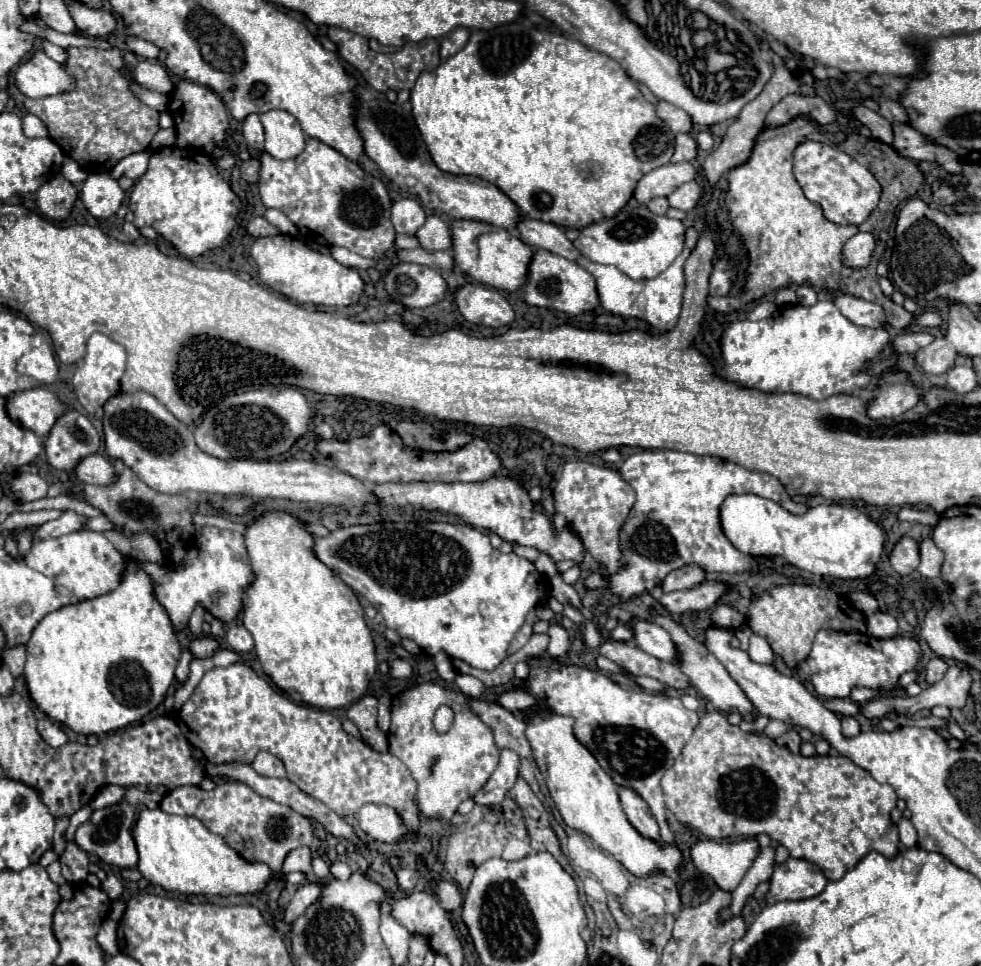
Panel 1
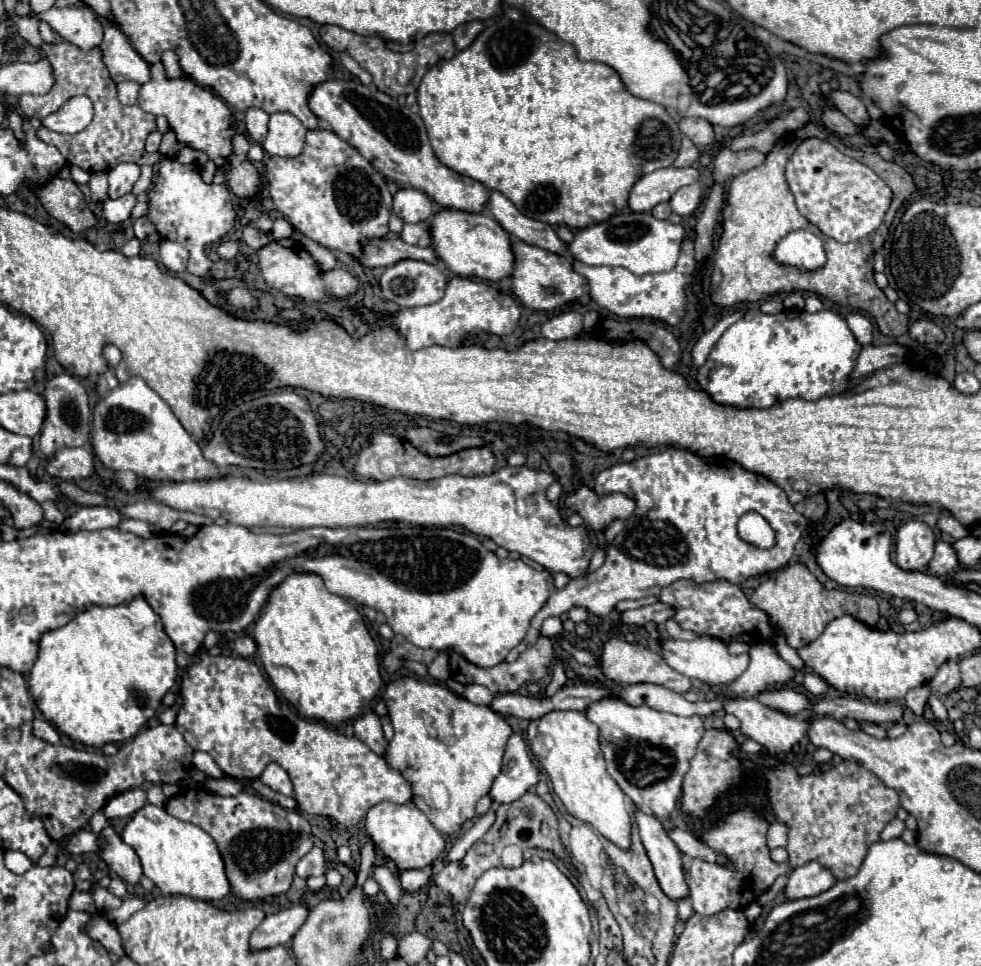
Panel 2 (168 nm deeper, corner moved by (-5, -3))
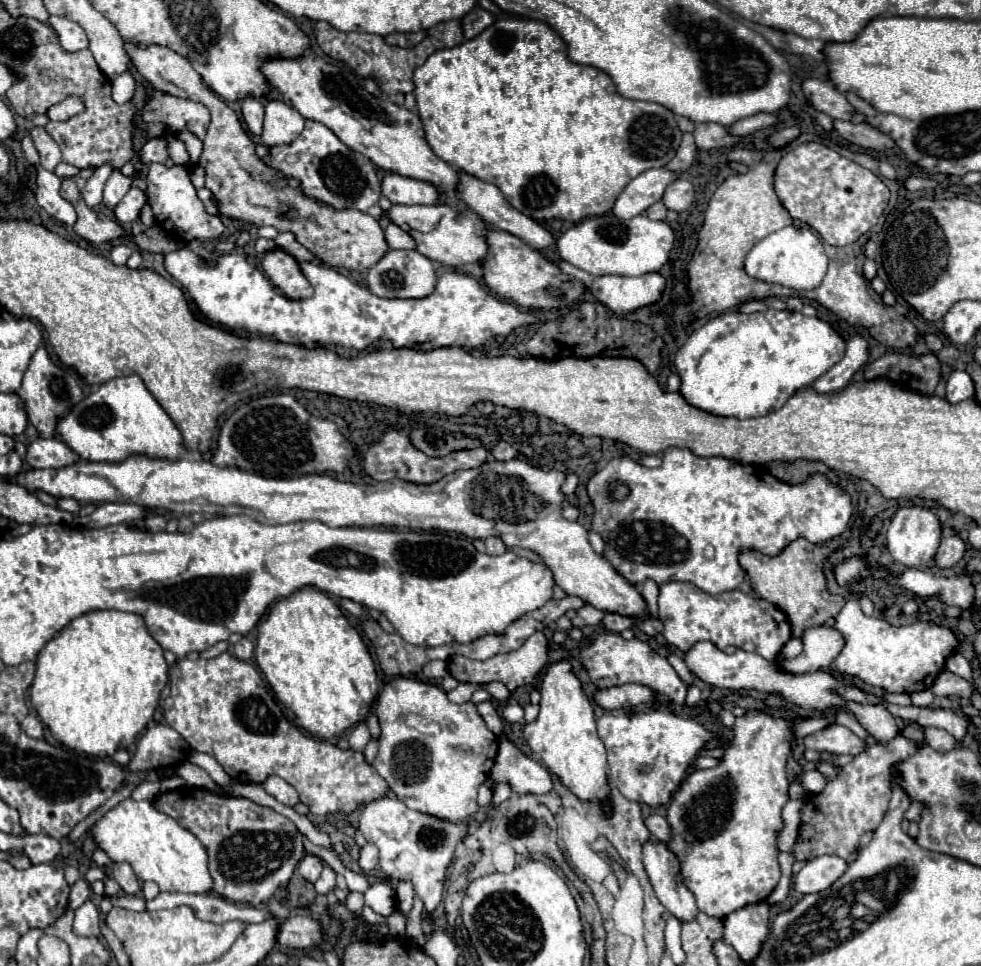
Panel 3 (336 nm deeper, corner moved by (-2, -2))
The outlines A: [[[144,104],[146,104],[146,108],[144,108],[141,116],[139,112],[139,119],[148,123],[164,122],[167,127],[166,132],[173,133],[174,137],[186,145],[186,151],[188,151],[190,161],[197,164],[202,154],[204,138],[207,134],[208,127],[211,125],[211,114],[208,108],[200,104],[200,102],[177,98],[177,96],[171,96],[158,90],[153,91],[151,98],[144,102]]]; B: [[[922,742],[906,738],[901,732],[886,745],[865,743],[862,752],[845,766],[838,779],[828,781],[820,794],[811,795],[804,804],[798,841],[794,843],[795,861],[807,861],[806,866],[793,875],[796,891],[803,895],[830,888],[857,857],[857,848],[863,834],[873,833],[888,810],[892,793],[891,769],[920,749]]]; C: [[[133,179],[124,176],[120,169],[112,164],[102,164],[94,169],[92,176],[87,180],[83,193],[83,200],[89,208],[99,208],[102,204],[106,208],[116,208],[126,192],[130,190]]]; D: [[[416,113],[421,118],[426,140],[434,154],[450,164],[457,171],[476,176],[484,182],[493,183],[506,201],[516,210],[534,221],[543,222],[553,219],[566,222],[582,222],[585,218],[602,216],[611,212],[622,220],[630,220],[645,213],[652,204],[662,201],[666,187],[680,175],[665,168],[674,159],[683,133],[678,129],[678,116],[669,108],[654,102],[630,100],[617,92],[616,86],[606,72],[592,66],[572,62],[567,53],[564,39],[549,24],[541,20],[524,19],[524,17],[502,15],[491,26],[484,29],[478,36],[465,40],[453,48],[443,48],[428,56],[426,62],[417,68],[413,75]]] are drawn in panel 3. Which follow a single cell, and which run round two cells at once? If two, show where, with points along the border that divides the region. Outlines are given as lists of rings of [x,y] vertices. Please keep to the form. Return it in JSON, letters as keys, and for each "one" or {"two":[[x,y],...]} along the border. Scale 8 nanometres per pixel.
{"A":{"two":[[173,133],[182,128],[188,128],[203,140]]},"B":{"two":[[807,861],[817,855],[833,853],[840,855],[849,862]]},"C":{"two":[[115,169],[103,186],[101,203]]},"D":{"two":[[664,167],[652,167],[638,173],[619,192],[610,209],[611,211]]}}

